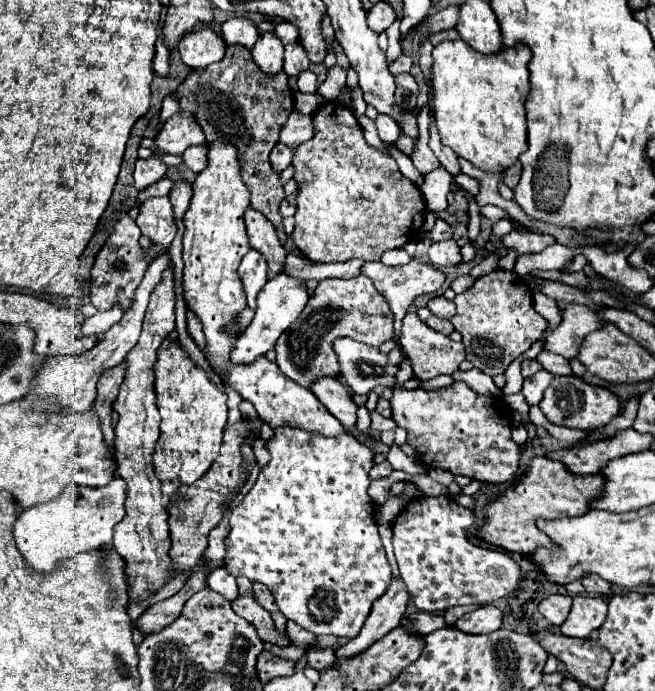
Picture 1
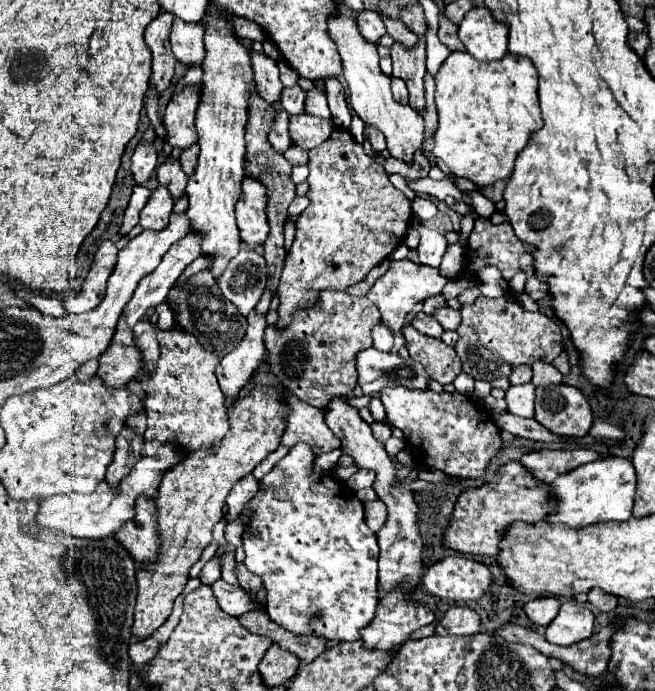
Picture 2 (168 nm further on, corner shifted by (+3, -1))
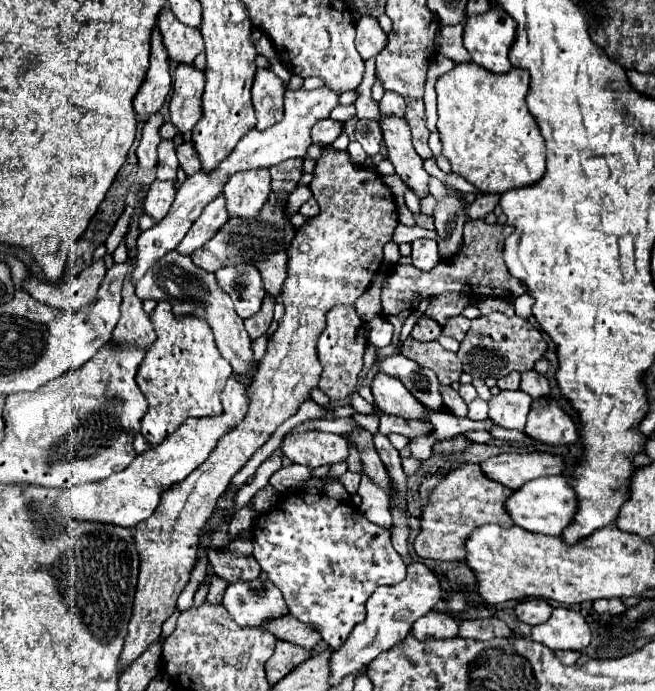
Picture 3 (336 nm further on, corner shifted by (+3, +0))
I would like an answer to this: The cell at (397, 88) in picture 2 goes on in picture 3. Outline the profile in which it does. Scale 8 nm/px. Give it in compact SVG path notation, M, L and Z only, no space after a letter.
M386 91L380 101L380 109L382 109L382 113L394 113L394 115L402 117L406 113L406 101L402 95L398 95L394 91Z

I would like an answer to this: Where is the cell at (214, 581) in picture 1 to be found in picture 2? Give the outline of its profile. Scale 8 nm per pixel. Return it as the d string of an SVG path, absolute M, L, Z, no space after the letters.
M218 580L212 584L212 590L214 590L214 596L218 598L220 602L220 608L238 618L246 612L252 612L252 610L258 610L258 608L264 608L264 602L258 600L256 596L250 596L246 590L242 590L240 586L232 586L232 584L226 584L224 580Z

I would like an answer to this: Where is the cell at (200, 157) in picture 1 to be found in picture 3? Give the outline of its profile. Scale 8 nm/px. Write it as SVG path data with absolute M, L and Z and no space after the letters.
M182 143L178 147L178 161L180 161L180 167L186 171L186 175L194 175L200 171L200 159L192 143Z

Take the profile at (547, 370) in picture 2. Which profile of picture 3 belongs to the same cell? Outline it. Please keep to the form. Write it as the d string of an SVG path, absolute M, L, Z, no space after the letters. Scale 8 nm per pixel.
M526 371L526 373L522 373L520 389L524 393L528 393L532 399L538 399L538 397L550 393L550 381L546 379L546 375L542 375L538 371Z

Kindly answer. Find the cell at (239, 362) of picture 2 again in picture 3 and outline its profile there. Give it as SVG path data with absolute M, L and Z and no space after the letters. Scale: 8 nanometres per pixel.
M230 375L220 391L224 413L222 417L190 417L190 421L184 421L182 427L176 433L170 433L162 445L148 449L130 463L124 471L110 475L104 481L90 483L90 485L78 485L72 489L66 489L56 499L56 509L66 515L72 523L112 523L120 527L134 527L140 521L148 519L158 505L160 493L166 491L170 485L182 481L186 475L190 475L198 465L202 465L210 451L216 447L216 441L234 429L238 421L246 415L248 403L250 403L250 385L242 383L238 375Z

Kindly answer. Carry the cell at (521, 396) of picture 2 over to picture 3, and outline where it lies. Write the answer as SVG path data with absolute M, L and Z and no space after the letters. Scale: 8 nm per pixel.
M522 389L518 391L500 391L498 395L494 395L488 401L488 417L504 427L504 429L518 429L524 431L526 425L526 415L530 411L532 405L532 397L522 393Z

